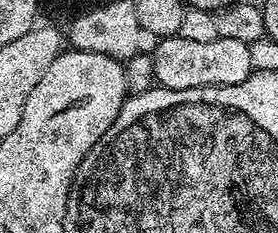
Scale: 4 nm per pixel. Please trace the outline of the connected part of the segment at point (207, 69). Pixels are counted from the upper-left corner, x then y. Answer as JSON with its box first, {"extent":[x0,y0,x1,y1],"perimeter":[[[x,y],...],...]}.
{"extent":[152,35,255,91],"perimeter":[[[214,35],[211,41],[197,41],[194,37],[186,36],[163,37],[155,44],[158,46],[152,49],[154,79],[161,88],[188,91],[209,85],[235,85],[244,83],[244,79],[255,72],[250,46],[240,43],[240,39],[224,39]]]}

